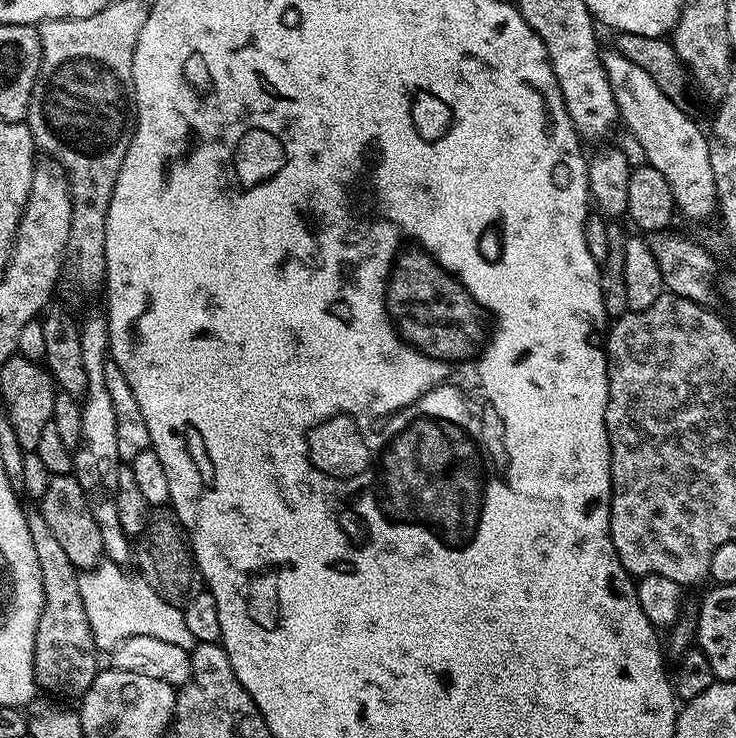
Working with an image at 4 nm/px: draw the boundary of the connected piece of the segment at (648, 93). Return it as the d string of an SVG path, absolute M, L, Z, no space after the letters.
M615 50L605 51L602 59L610 90L614 92L614 102L620 111L619 123L628 127L625 128L627 135L638 139L647 163L658 170L666 182L670 182L677 213L688 220L704 220L711 212L713 215L717 211L718 201L705 129L703 132L683 112L685 109L681 105L666 98L666 94L658 90L658 82L654 82L654 78L650 78L642 66L634 66L634 62Z

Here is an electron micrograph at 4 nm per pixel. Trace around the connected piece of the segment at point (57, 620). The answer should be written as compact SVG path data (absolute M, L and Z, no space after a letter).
M30 502L24 507L24 517L33 539L34 552L38 555L38 566L42 570L44 594L43 612L39 616L38 630L35 632L34 672L37 687L48 691L49 695L68 696L81 699L93 685L100 671L99 651L93 640L85 604L82 602L78 570L63 552L54 530L46 523L46 518L37 503Z

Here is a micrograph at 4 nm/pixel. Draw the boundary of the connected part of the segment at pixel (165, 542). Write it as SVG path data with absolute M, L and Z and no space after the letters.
M171 510L153 515L146 530L142 530L142 534L135 537L134 564L135 567L140 567L139 575L144 581L170 604L185 606L205 587L200 567L192 556L192 546L184 535L175 512Z

